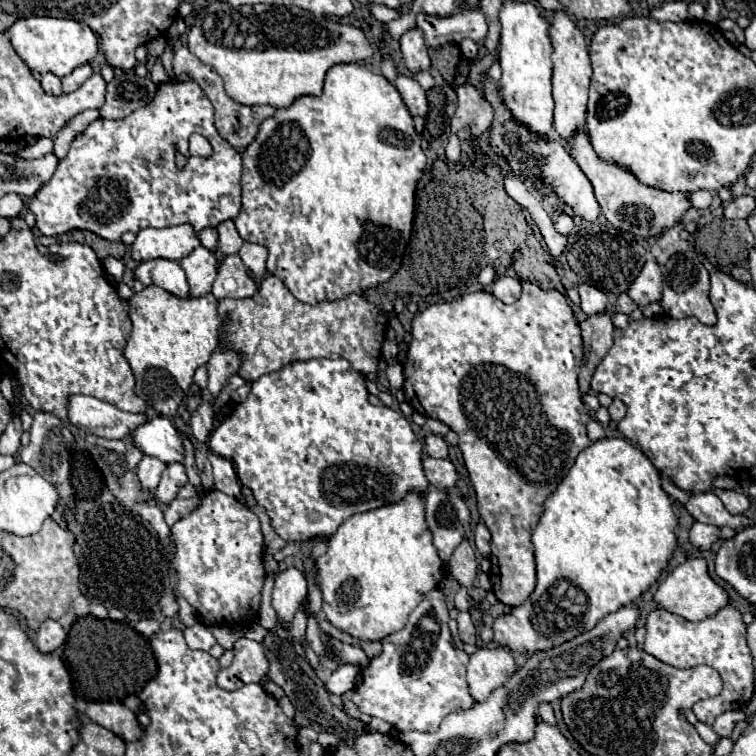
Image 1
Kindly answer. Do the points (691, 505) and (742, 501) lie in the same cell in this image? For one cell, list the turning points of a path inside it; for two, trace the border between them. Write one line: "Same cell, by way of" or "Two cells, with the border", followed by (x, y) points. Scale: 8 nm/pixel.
Two cells, with the border (716, 491), (717, 496), (720, 498), (720, 501), (724, 504), (724, 507), (728, 510), (729, 514), (735, 516), (745, 515)

